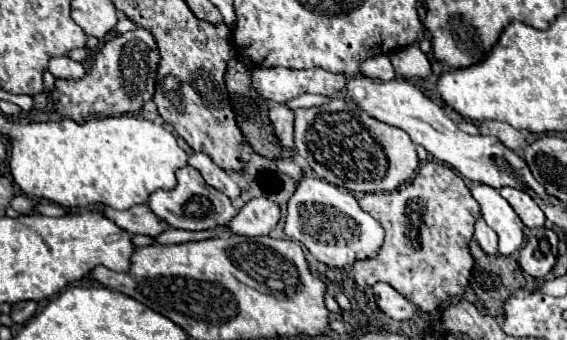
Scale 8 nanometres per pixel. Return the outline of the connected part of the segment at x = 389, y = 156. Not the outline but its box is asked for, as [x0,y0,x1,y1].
[295,98,419,194]

